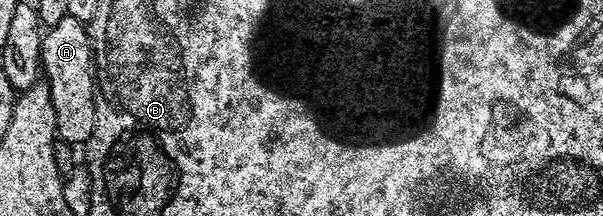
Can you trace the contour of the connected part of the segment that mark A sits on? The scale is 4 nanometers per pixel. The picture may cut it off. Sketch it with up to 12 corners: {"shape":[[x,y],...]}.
{"shape":[[85,21],[42,35],[40,66],[59,139],[87,145],[96,57]]}

